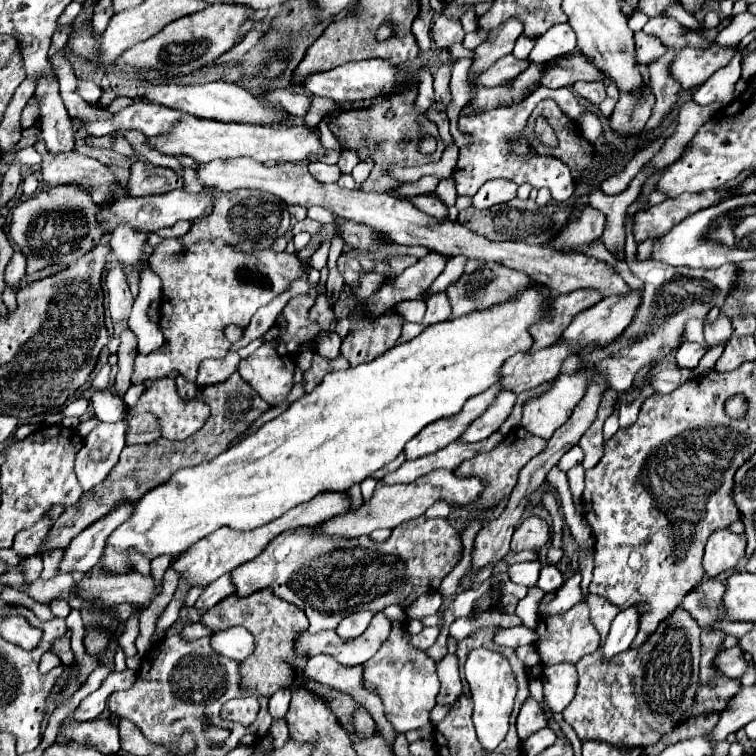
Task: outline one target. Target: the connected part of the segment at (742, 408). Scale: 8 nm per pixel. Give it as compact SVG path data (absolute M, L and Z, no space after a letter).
M737 394L729 398L725 404L726 414L733 419L745 416L748 405L742 394Z

